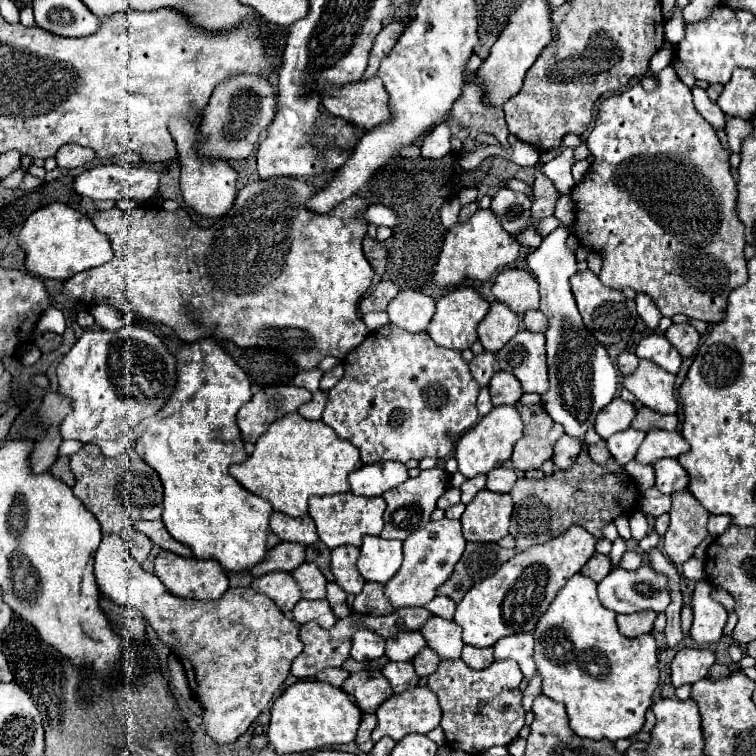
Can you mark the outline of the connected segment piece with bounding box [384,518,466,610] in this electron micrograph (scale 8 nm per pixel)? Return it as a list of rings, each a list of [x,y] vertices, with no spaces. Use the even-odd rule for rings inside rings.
[[[442,518],[438,522],[430,522],[428,526],[420,528],[408,540],[404,540],[404,560],[396,576],[384,584],[384,594],[388,602],[398,608],[422,608],[438,596],[438,586],[452,576],[452,568],[464,554],[466,540],[462,536],[462,526],[458,520]]]

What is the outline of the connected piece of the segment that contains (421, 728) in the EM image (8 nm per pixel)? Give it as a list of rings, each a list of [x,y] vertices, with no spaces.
[[[414,686],[414,688],[408,688],[406,692],[400,692],[400,694],[394,694],[392,698],[388,698],[376,710],[376,718],[378,718],[378,724],[376,724],[374,732],[372,732],[372,740],[378,742],[380,738],[390,736],[394,742],[398,742],[406,734],[412,734],[412,732],[428,734],[432,728],[436,728],[440,724],[442,710],[438,706],[436,694],[428,686]]]

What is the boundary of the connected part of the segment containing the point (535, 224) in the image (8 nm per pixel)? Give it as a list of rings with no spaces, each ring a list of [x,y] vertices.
[[[548,216],[548,218],[540,218],[540,220],[534,220],[534,218],[530,218],[528,220],[528,224],[520,230],[520,232],[516,232],[516,234],[512,234],[512,238],[514,240],[518,240],[518,236],[522,234],[522,232],[526,232],[528,228],[536,228],[536,232],[544,238],[544,236],[548,236],[548,232],[552,232],[552,230],[556,230],[560,226],[560,222],[554,218],[554,216]]]

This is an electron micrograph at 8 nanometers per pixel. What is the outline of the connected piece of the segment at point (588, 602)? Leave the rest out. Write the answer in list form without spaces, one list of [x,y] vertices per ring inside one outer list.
[[[582,574],[572,576],[572,580],[556,594],[554,602],[548,606],[544,616],[538,620],[534,662],[542,676],[542,692],[566,706],[572,730],[582,738],[602,740],[608,738],[616,742],[620,738],[632,738],[644,726],[644,714],[652,704],[652,694],[658,686],[658,658],[656,642],[652,634],[640,638],[626,638],[618,632],[616,614],[606,610],[596,594],[596,582]]]

